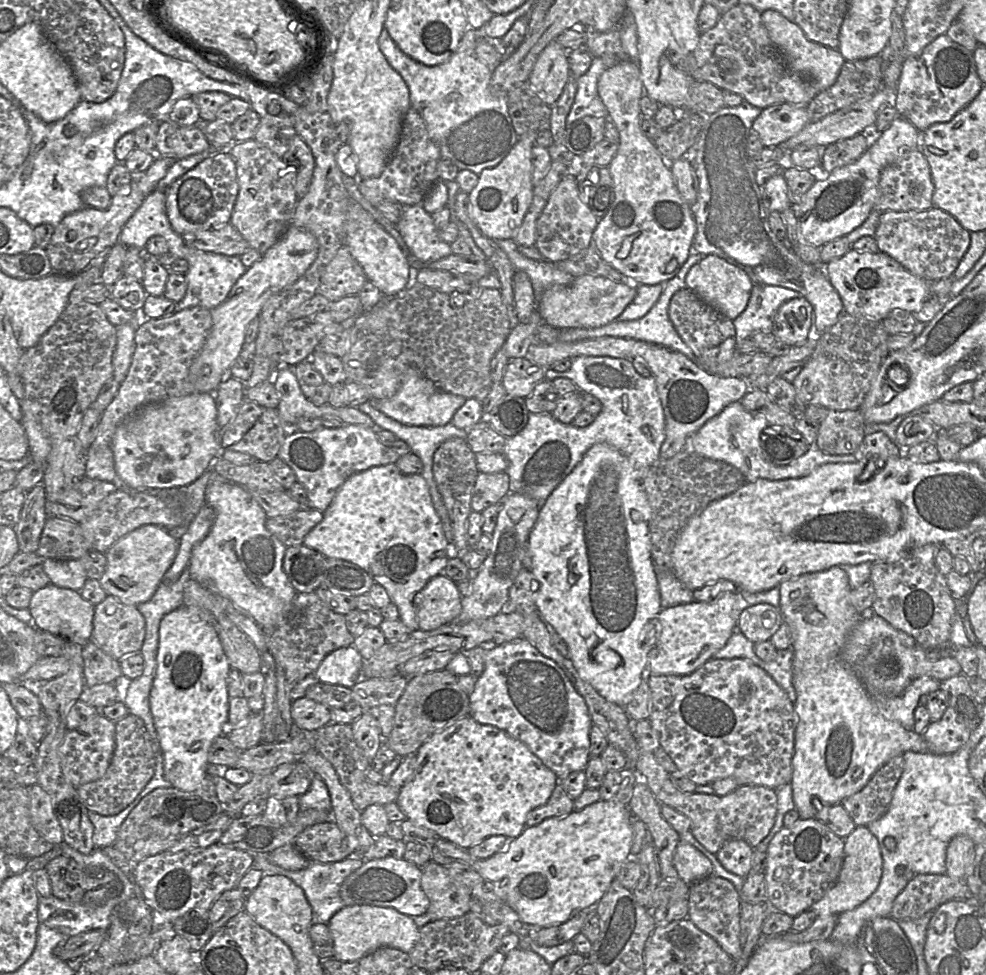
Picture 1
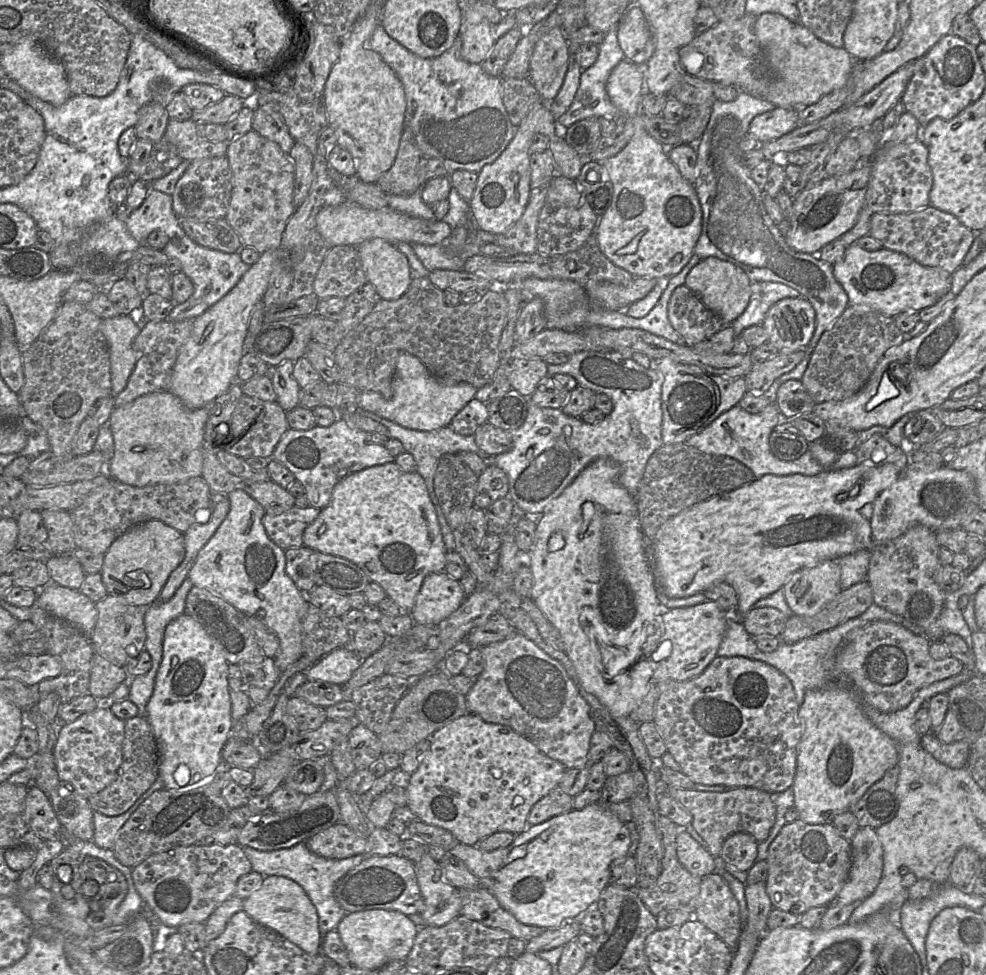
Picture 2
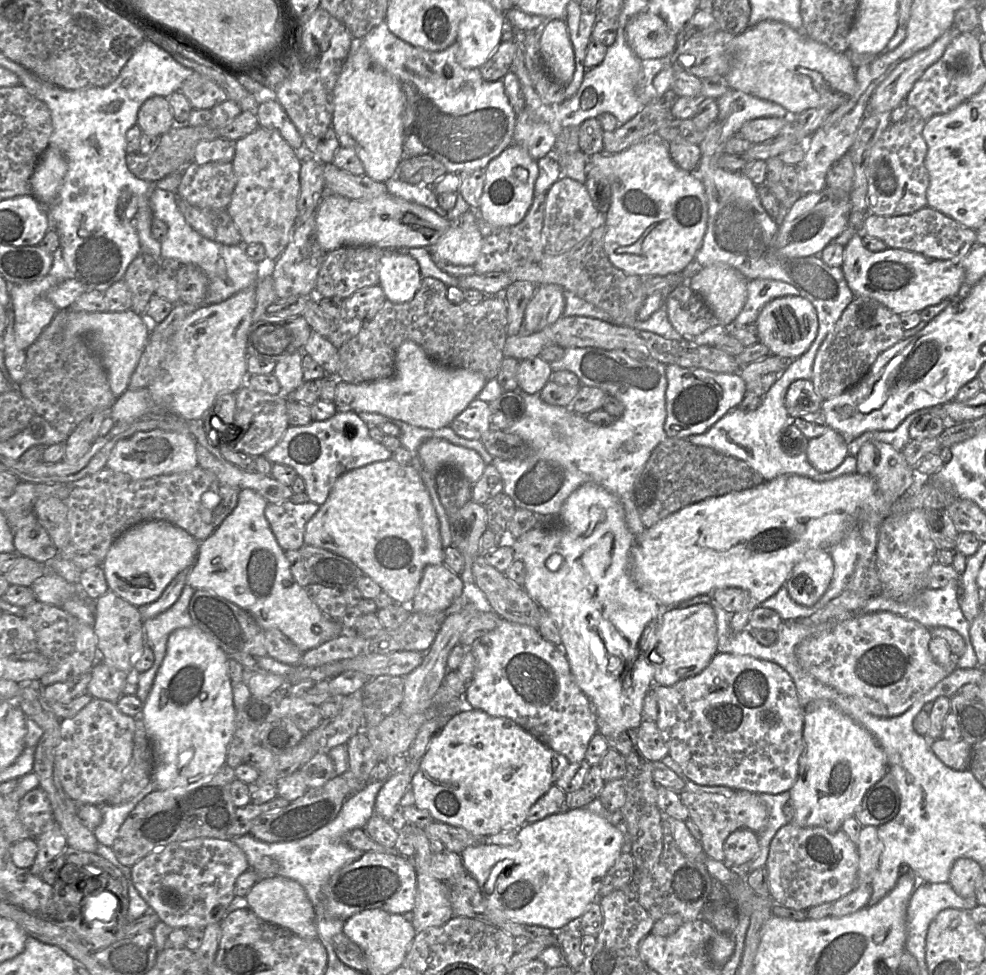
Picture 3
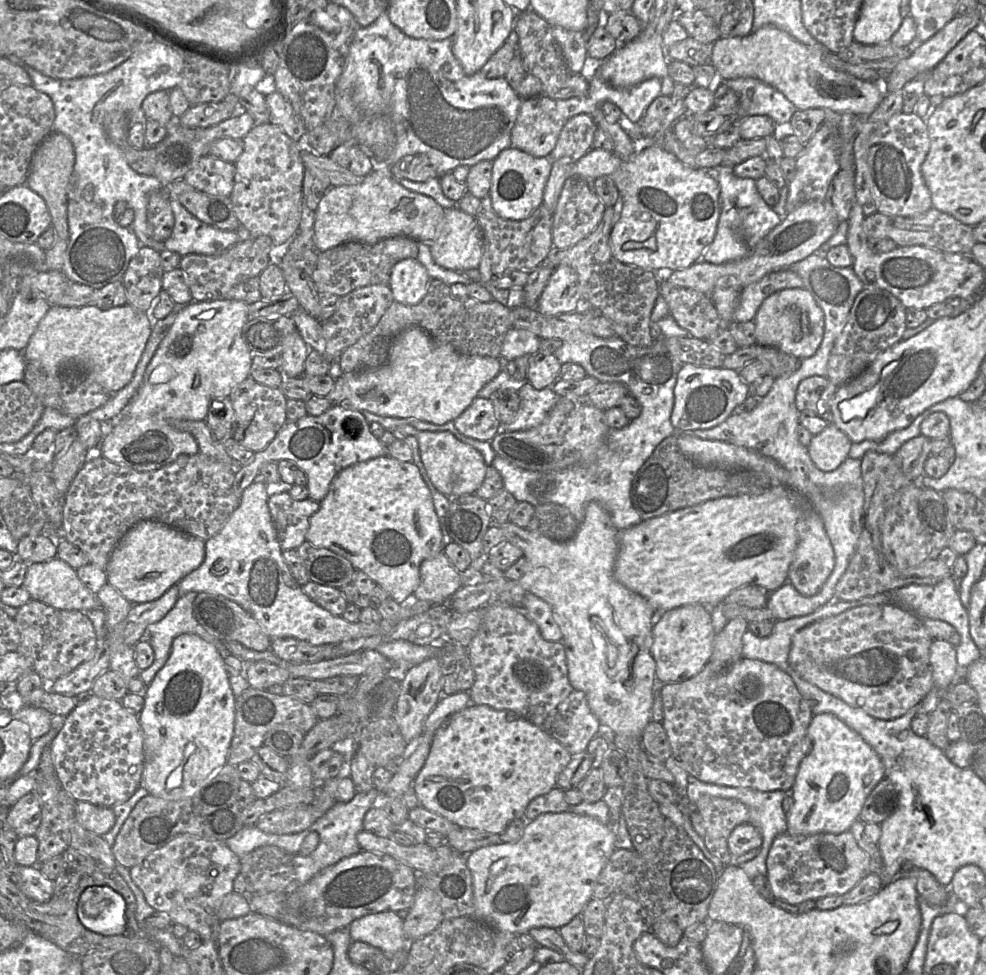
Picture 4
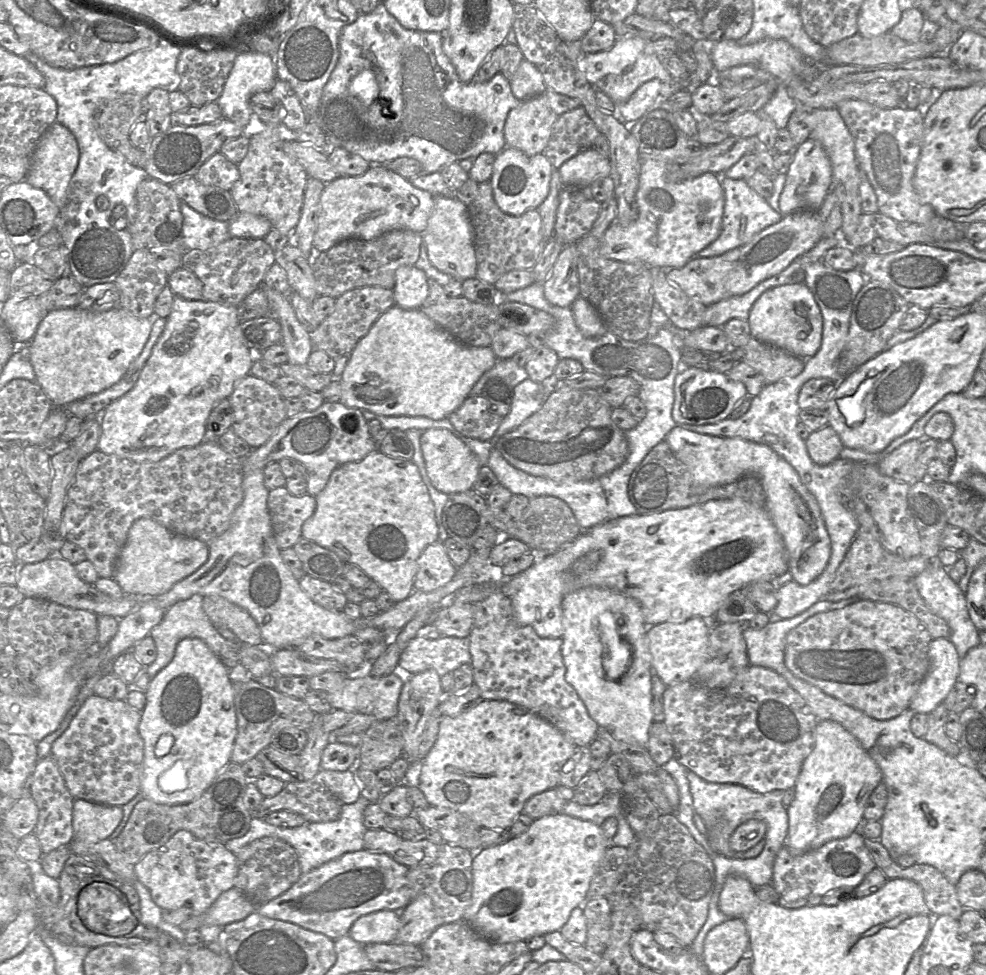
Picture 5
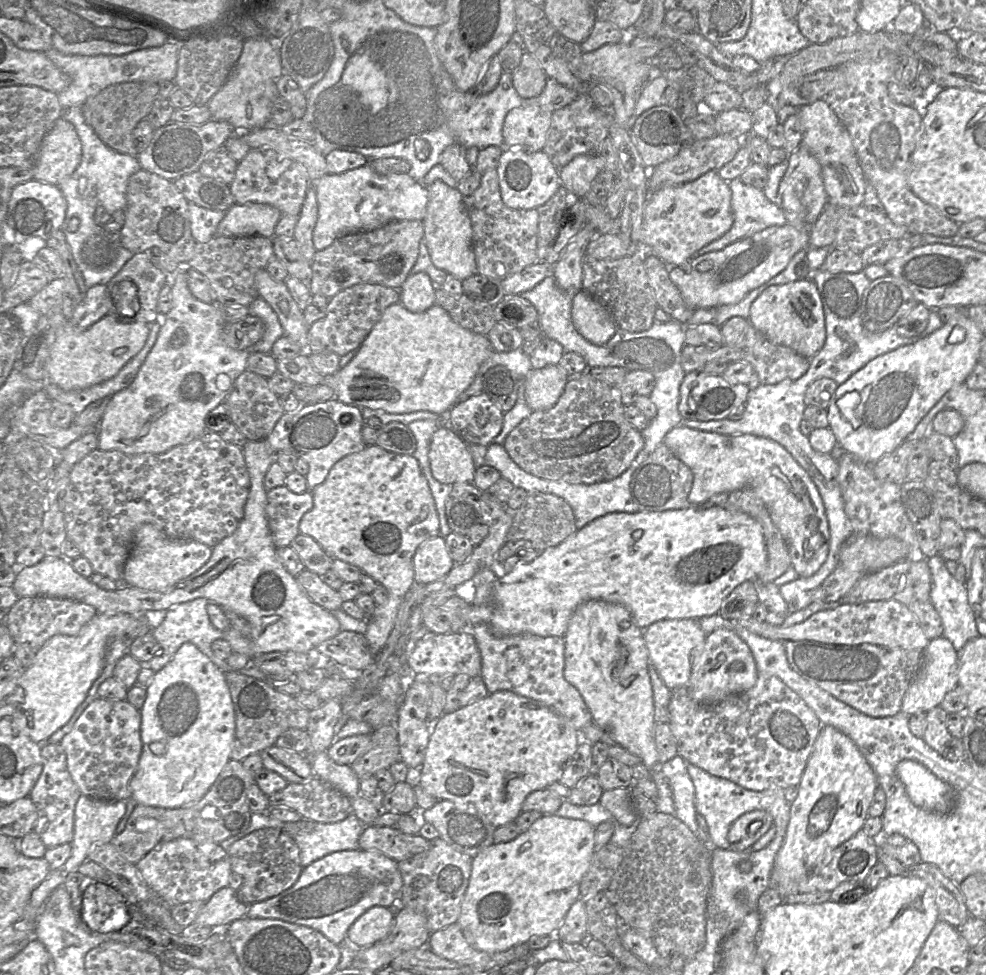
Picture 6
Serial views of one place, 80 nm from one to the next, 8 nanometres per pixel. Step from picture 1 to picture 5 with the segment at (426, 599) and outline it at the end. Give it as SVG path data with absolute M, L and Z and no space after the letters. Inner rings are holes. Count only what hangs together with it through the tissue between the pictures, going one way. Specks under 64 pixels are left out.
M439 540L423 550L417 565L414 589L422 592L431 592L446 585L457 572L457 567L445 550L444 542Z

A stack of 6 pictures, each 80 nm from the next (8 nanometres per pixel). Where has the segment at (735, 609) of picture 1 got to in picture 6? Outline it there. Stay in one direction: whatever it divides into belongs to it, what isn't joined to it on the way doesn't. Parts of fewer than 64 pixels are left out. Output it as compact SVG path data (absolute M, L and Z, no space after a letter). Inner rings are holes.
M698 619L660 620L644 629L649 664L670 690L687 685L692 671L692 658L704 645L706 636Z

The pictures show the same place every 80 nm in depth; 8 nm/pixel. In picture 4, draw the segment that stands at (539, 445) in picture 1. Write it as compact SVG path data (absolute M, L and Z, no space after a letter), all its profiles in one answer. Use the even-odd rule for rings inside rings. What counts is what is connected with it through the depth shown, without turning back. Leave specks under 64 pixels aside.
M580 330L572 334L572 340L564 341L554 355L560 364L571 362L581 365L587 375L601 383L624 384L629 395L640 403L641 414L623 428L610 429L598 451L597 460L588 466L574 466L558 471L531 471L520 468L499 455L496 455L490 466L500 473L504 489L517 501L528 502L533 506L547 503L562 505L579 524L584 520L587 505L595 501L609 513L613 525L619 531L636 526L643 519L631 501L632 482L656 446L675 434L670 416L677 373L683 364L668 352L662 341L637 347L617 336L603 339ZM529 382L519 389L518 394L518 414L513 422L500 424L499 433L524 431L540 425L560 399L551 387L537 390Z

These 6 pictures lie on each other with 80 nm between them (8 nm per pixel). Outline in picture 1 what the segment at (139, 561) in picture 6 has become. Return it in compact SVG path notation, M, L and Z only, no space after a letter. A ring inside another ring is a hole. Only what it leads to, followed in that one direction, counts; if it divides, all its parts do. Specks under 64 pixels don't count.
M143 525L121 537L106 552L107 564L99 582L107 595L116 597L127 605L138 605L149 601L155 594L166 572L173 564L179 541L166 528Z

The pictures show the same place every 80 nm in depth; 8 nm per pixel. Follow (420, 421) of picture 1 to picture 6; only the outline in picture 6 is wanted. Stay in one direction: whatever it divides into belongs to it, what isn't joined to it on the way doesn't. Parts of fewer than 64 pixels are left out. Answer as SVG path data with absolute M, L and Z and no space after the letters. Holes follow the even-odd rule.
M398 302L384 310L352 360L333 375L325 376L322 384L328 384L335 398L347 405L381 409L391 414L427 411L441 415L459 403L458 398L474 381L482 363L494 352L488 335L461 327L441 306L433 305L424 312L413 313Z

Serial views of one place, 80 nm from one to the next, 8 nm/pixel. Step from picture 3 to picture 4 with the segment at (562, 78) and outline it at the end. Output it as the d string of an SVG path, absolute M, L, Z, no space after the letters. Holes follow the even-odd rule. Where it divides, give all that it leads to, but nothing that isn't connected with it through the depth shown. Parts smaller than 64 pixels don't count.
M559 26L553 27L552 33L568 68L574 73L581 73L588 55L586 33Z

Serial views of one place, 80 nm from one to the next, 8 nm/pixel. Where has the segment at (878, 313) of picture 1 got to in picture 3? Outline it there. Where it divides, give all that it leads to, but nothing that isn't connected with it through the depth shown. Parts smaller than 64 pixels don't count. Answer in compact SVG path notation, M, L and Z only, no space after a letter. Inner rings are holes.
M859 232L850 239L845 246L841 265L854 296L874 299L900 315L921 312L958 294L965 277L964 269L959 263L889 247L880 252L871 252L863 246L863 236L866 235Z

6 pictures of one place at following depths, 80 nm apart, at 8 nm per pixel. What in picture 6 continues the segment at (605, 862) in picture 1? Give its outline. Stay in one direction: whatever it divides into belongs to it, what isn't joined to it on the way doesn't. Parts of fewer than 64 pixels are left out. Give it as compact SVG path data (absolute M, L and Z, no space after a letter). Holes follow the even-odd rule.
M554 814L543 815L541 818L536 820L527 831L520 833L512 841L492 844L491 846L481 850L472 859L472 870L469 878L469 884L462 902L461 914L457 921L466 941L477 950L494 953L505 951L518 944L526 943L532 936L548 935L554 937L568 910L572 904L580 898L580 883L589 869L592 856L596 850L594 836L595 827L585 820L560 817Z

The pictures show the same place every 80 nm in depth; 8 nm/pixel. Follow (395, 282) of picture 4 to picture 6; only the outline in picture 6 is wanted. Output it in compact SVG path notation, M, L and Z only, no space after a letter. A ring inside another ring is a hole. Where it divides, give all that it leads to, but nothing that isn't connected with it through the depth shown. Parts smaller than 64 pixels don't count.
M426 273L410 274L398 290L399 301L413 313L424 312L435 305L436 288Z

